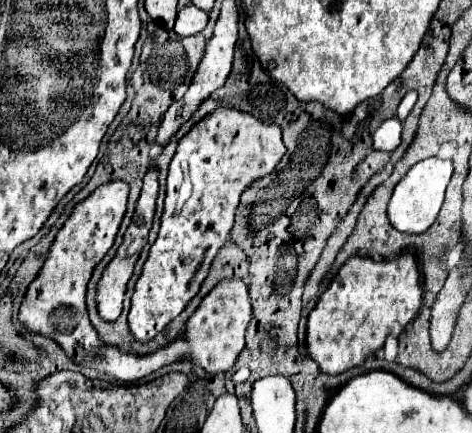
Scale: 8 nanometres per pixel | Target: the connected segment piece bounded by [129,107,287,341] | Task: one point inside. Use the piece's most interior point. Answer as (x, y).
(226, 151)

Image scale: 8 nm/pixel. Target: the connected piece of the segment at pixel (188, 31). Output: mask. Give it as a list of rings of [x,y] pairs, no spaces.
[[[191,3],[179,11],[177,15],[177,21],[175,21],[175,27],[173,31],[179,35],[179,37],[189,37],[189,35],[195,35],[199,31],[203,31],[203,27],[207,25],[207,13],[193,7]]]

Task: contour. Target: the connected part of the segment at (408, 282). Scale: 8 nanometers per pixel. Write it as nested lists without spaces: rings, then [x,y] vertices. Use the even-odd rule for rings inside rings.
[[[403,253],[393,261],[375,263],[369,257],[353,255],[331,281],[331,285],[321,293],[317,307],[309,313],[307,319],[307,349],[311,359],[325,371],[327,375],[339,375],[349,371],[351,367],[361,365],[371,353],[383,347],[385,339],[399,337],[403,329],[419,315],[423,307],[423,283],[417,257],[413,253]]]

